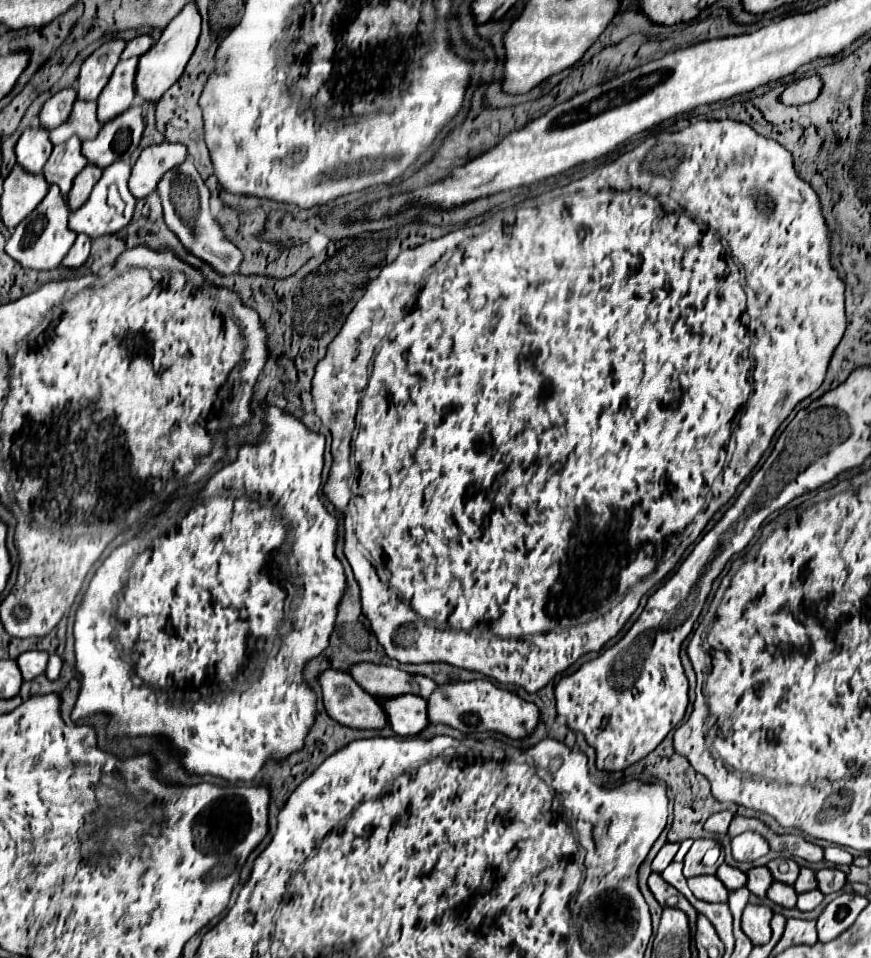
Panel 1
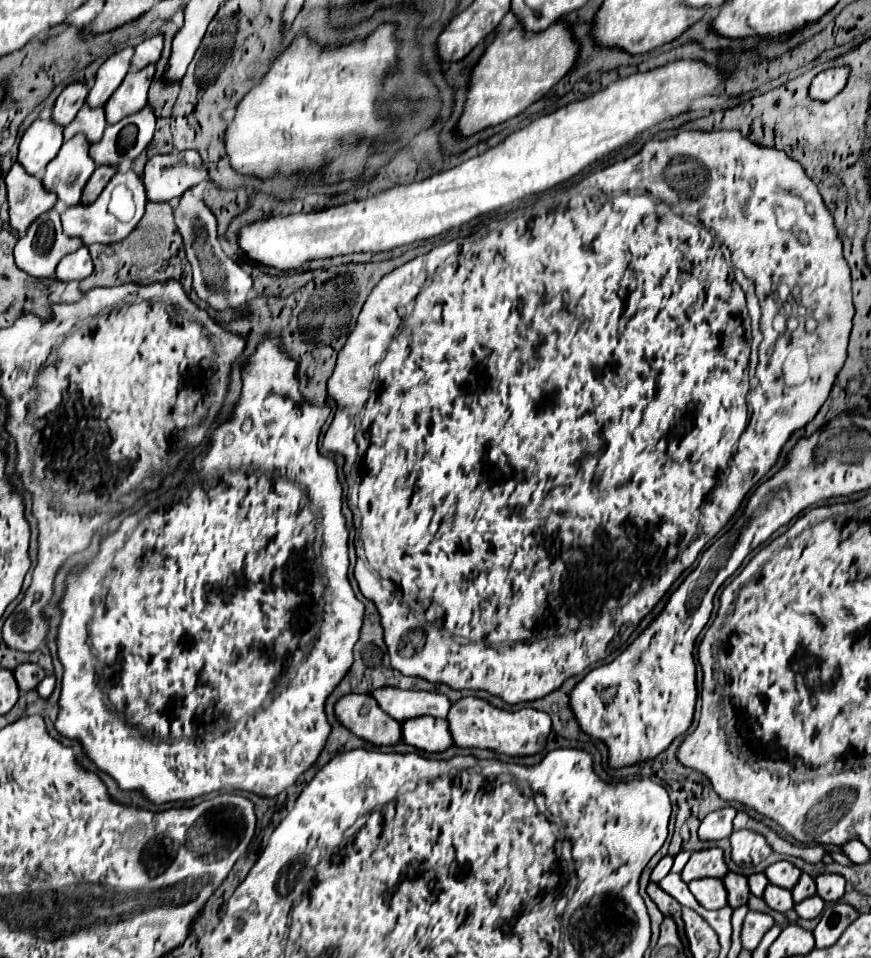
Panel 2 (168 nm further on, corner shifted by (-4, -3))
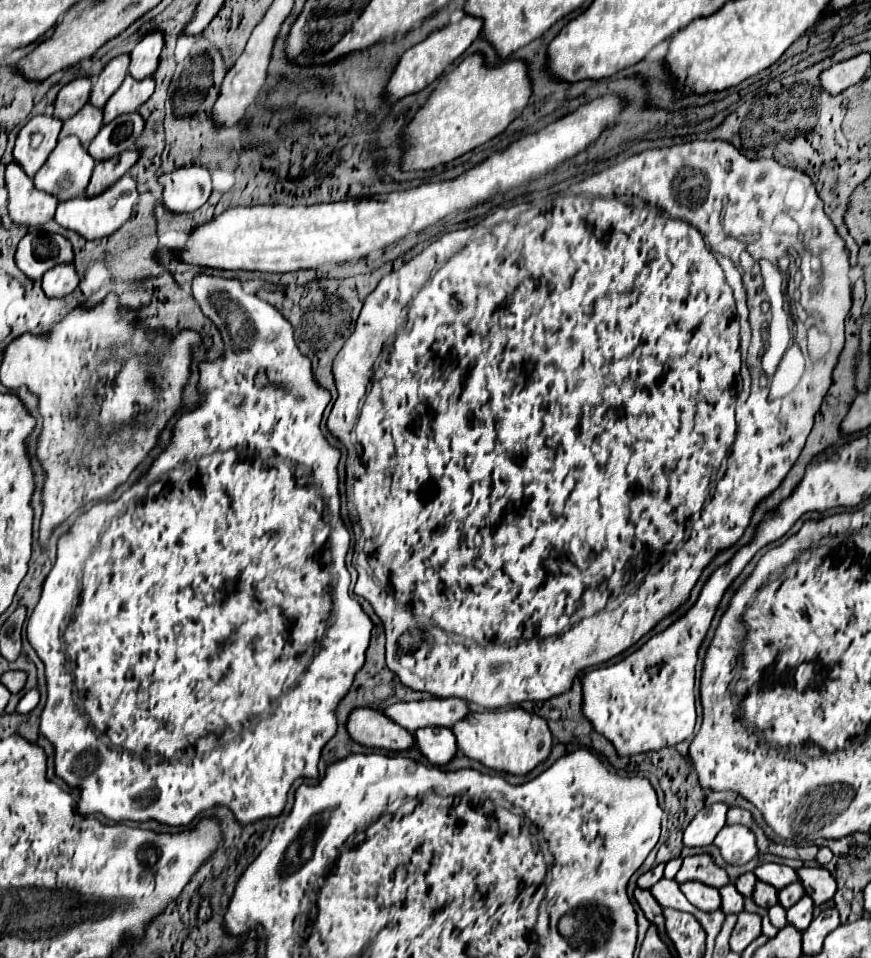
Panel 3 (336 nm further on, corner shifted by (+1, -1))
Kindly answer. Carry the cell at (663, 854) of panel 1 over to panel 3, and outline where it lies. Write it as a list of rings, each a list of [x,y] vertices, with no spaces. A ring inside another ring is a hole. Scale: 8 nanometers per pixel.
[[[658,864],[658,866],[654,866],[654,868],[650,868],[646,874],[642,874],[640,878],[638,878],[638,888],[652,888],[660,878],[662,878],[662,872],[664,872],[664,864]]]

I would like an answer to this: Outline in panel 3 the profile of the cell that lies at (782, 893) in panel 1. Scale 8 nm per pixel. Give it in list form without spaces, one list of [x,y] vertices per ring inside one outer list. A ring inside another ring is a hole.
[[[756,882],[752,900],[762,908],[772,908],[774,904],[778,904],[778,892],[774,886],[770,886],[766,882]]]

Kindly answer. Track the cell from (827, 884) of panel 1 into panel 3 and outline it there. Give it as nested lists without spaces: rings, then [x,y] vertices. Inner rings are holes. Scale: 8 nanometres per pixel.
[[[798,868],[796,872],[804,892],[814,900],[814,904],[824,904],[834,896],[836,880],[826,868]]]

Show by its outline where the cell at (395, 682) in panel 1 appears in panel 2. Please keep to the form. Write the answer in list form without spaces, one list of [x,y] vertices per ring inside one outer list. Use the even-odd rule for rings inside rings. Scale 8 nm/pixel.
[[[383,686],[375,688],[371,696],[377,700],[383,712],[387,712],[391,718],[403,722],[411,716],[435,716],[445,718],[451,702],[447,696],[437,692],[421,692],[421,690],[401,690],[395,686]]]

